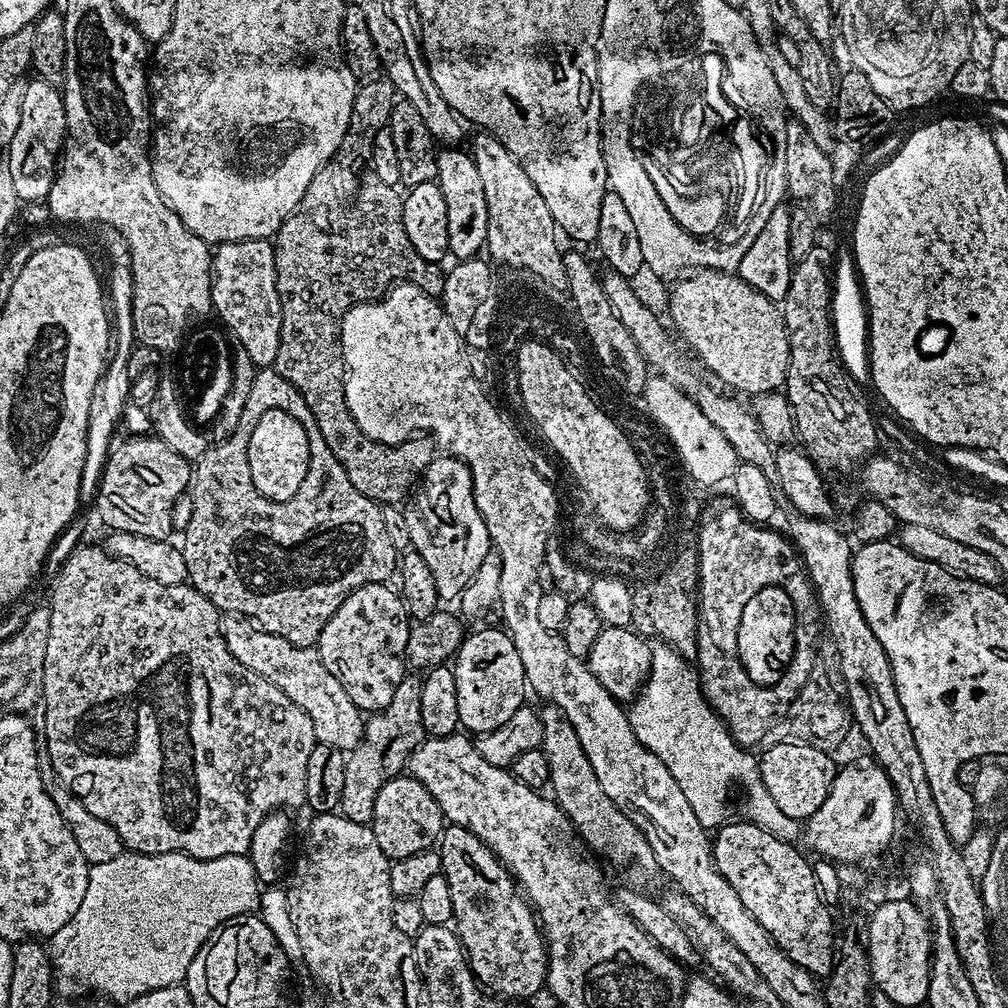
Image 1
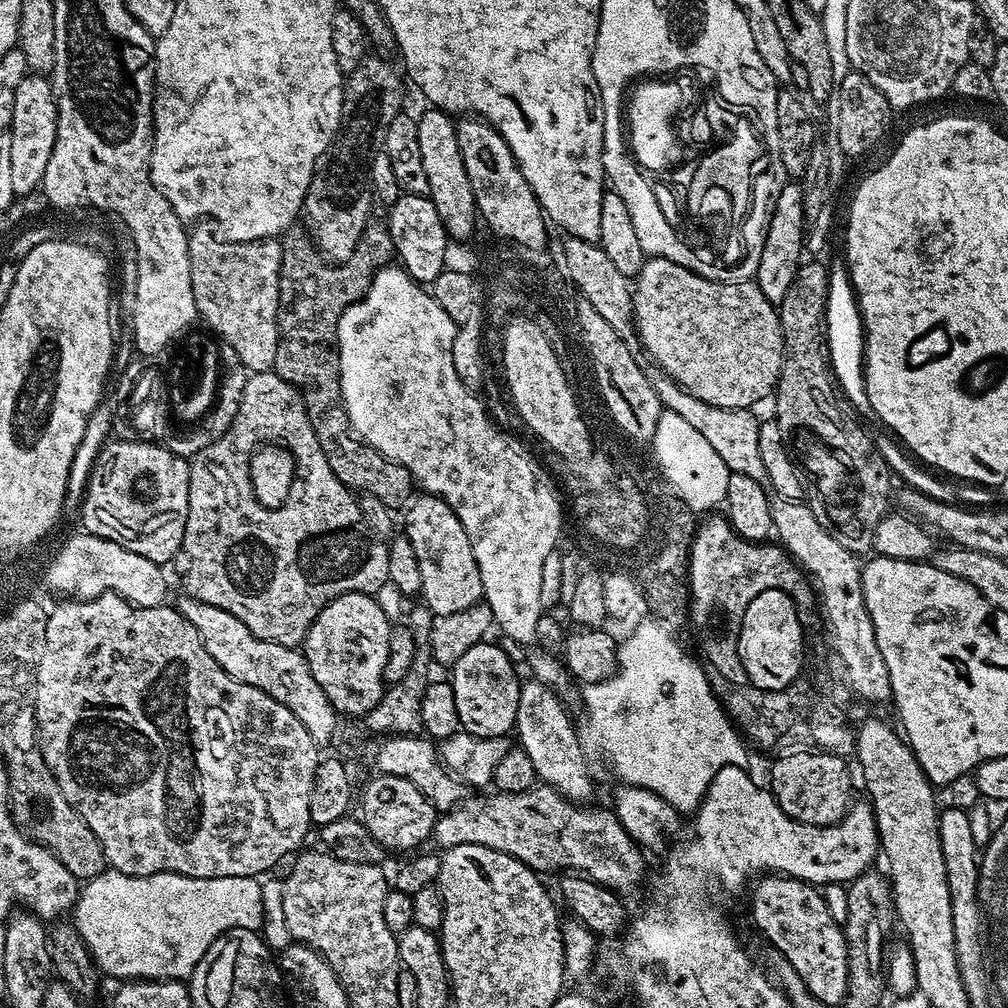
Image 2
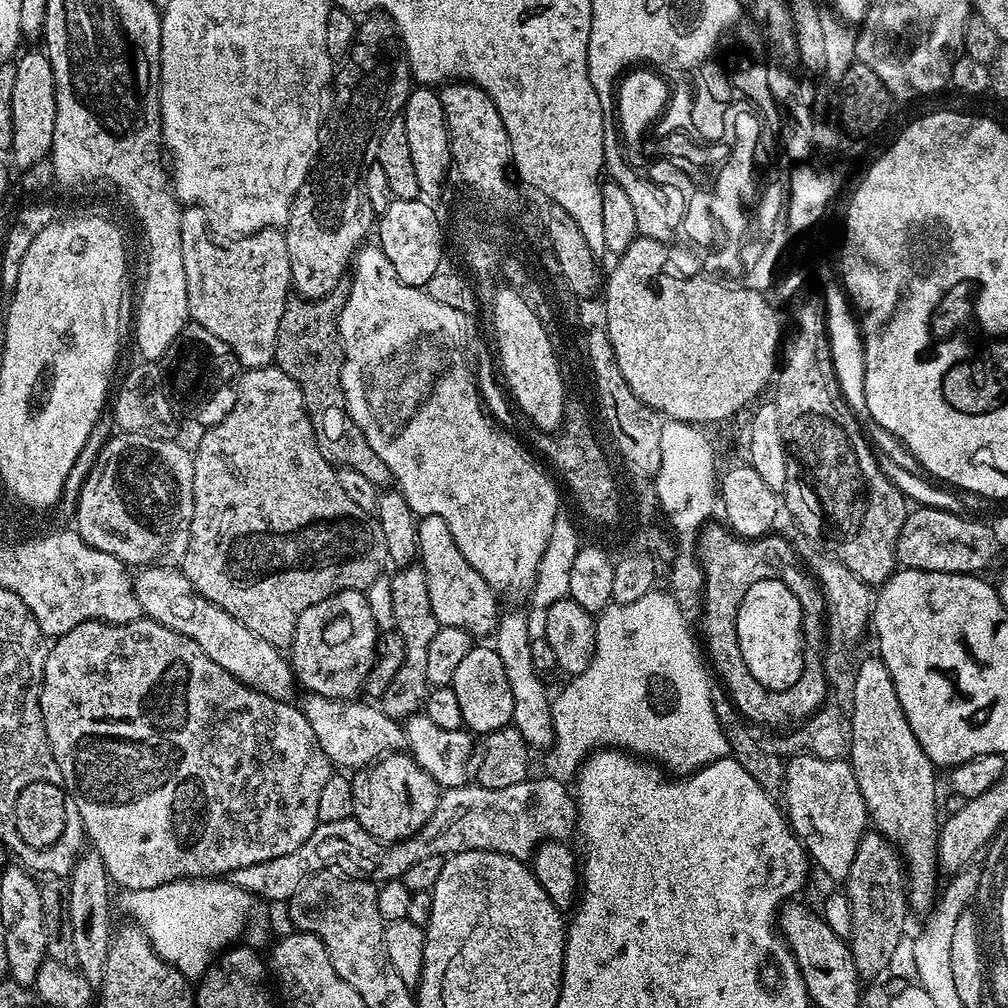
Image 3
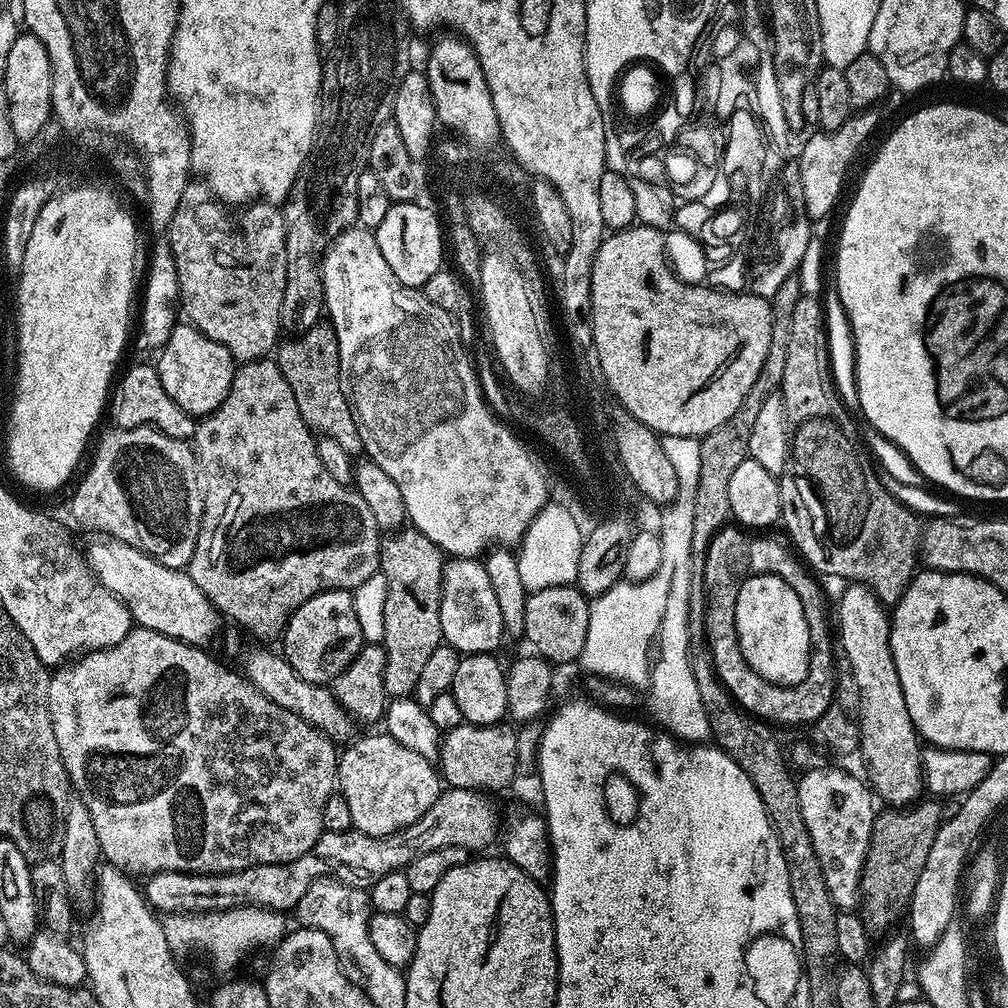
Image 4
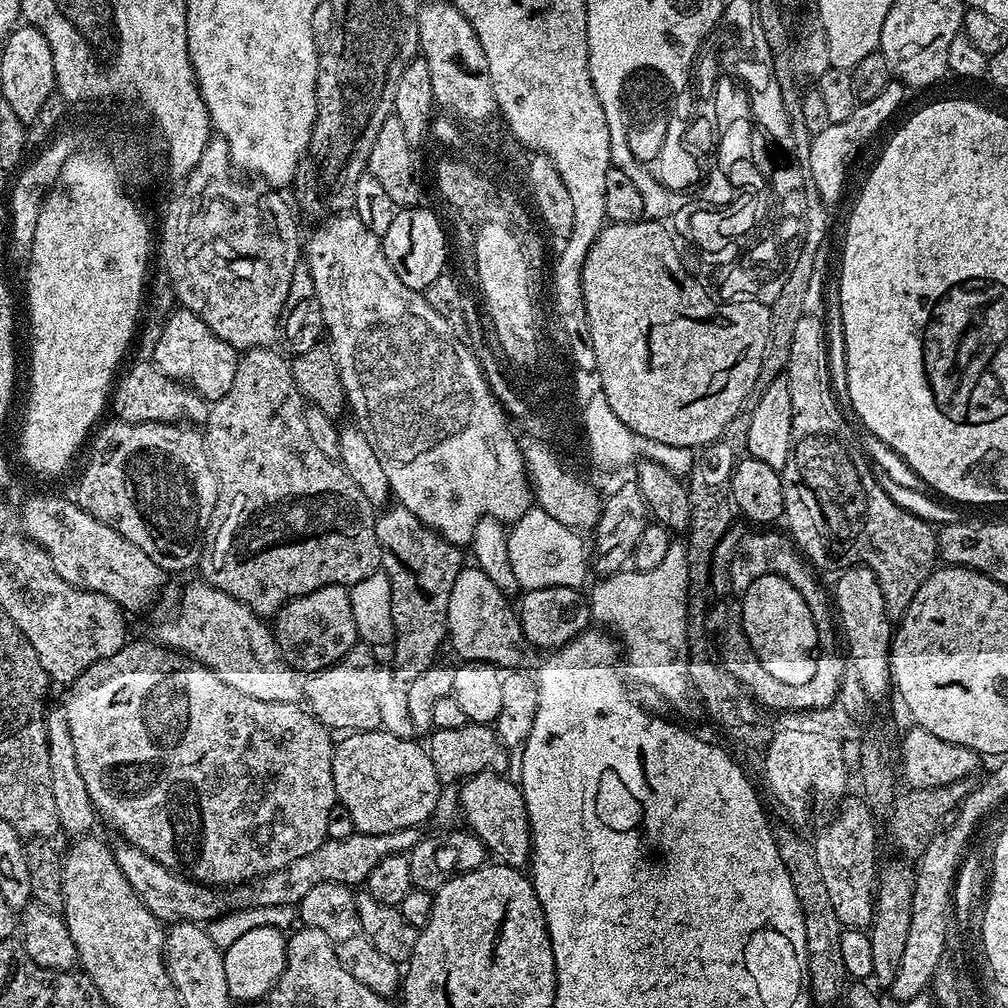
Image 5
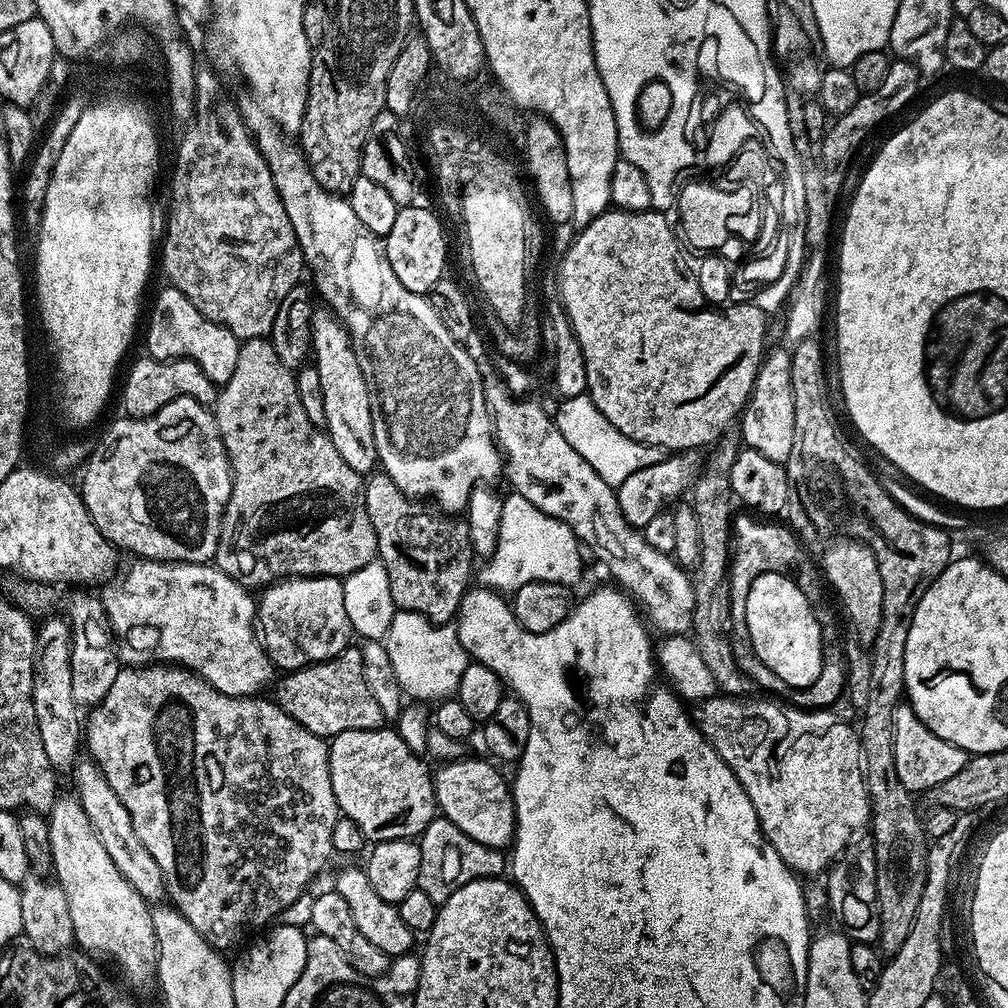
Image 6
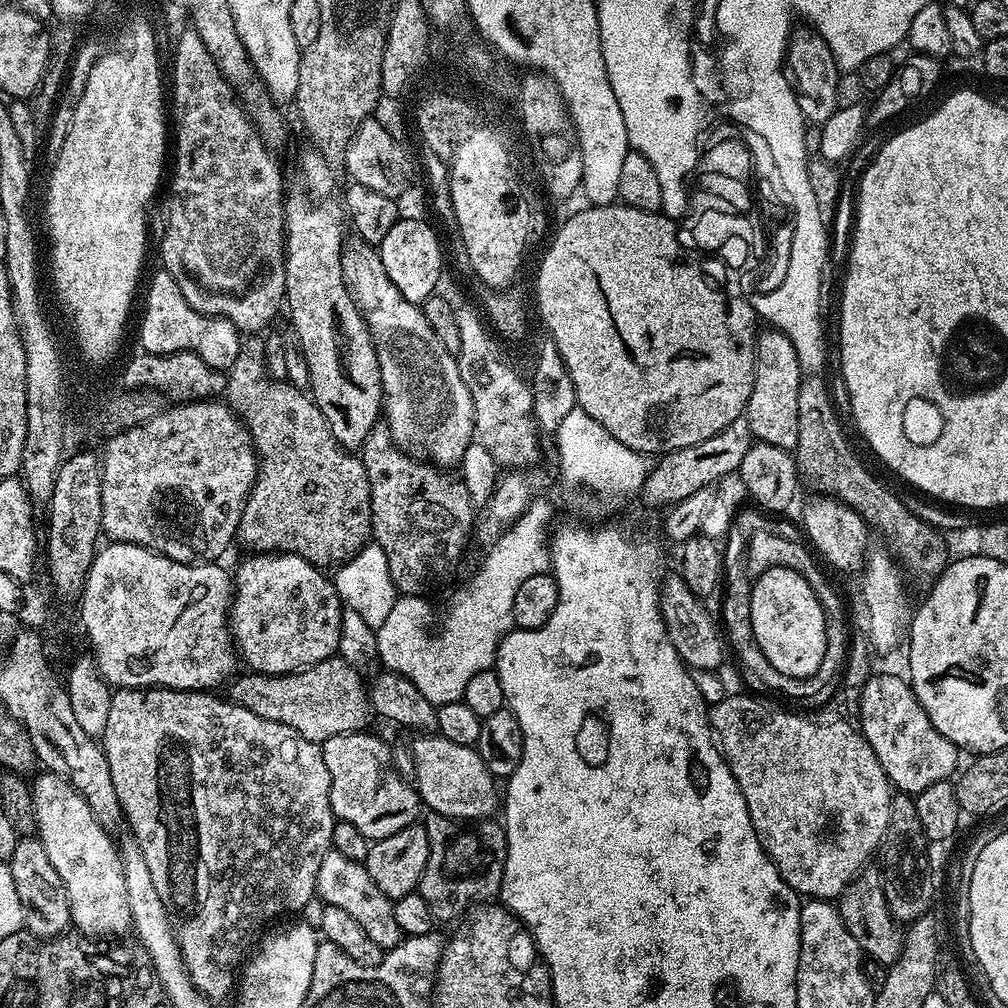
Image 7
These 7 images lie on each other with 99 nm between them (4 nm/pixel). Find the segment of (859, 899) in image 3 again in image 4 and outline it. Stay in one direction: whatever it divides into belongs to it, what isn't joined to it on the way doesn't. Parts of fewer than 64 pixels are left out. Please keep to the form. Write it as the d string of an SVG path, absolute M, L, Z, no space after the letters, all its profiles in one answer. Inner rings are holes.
M919 801L905 810L890 808L884 810L888 812L881 811L870 830L870 846L866 850L860 879L858 915L864 922L865 930L873 937L891 933L891 928L908 911L918 874L922 874L922 866L926 866L930 846L934 846L934 838L942 822L939 803L929 801Z

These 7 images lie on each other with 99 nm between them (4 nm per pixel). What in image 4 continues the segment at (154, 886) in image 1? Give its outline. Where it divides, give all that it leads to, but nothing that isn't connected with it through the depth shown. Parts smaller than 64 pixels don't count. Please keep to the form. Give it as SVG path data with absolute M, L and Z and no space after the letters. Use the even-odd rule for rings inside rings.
M237 906L221 912L174 912L165 915L162 923L166 942L177 957L205 956L214 971L228 972L259 948L275 949L286 935L284 919L270 908Z

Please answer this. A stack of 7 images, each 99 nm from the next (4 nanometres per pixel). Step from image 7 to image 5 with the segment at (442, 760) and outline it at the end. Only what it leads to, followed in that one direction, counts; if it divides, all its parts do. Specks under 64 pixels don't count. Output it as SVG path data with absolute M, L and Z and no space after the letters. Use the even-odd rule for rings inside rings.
M479 772L459 785L460 808L468 819L467 827L476 833L485 849L492 852L501 864L523 869L532 855L532 827L528 821L528 811L524 792L515 779L507 780L507 775L499 772Z

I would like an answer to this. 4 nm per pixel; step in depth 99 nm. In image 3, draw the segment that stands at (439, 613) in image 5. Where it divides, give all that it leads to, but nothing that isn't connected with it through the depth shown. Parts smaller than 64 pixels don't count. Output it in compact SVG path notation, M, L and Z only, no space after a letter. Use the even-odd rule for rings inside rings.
M409 566L393 571L391 578L395 631L402 634L404 657L402 666L398 666L398 674L394 674L390 686L386 686L384 695L379 697L378 704L386 715L403 722L409 716L417 715L424 707L424 699L427 698L430 687L426 676L426 654L429 653L430 642L441 627L434 618L434 609L430 606L430 590L426 590L426 574L423 567Z

